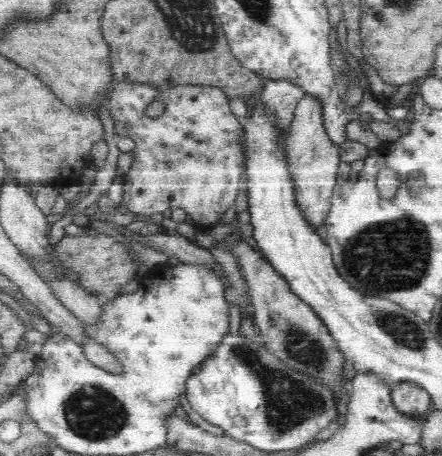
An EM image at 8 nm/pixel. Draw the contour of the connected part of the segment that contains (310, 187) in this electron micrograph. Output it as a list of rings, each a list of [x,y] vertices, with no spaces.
[[[305,95],[295,108],[291,131],[286,138],[284,156],[287,171],[294,186],[294,202],[303,212],[302,218],[315,231],[322,231],[323,224],[332,206],[332,196],[338,177],[338,166],[341,162],[351,163],[365,160],[371,151],[360,142],[346,140],[340,147],[336,146],[327,135],[323,124],[322,106],[316,96]]]

